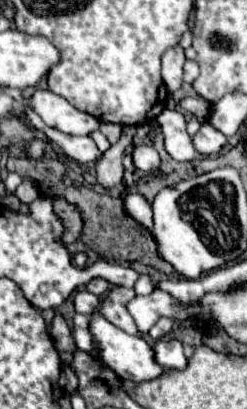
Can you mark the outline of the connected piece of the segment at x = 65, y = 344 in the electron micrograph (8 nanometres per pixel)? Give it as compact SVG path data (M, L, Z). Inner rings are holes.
M56 314L54 320L52 320L52 326L50 326L50 334L52 334L52 340L62 356L62 360L66 364L70 364L72 360L72 352L76 350L76 342L74 342L74 336L70 332L70 326L66 324L64 316L62 314Z

